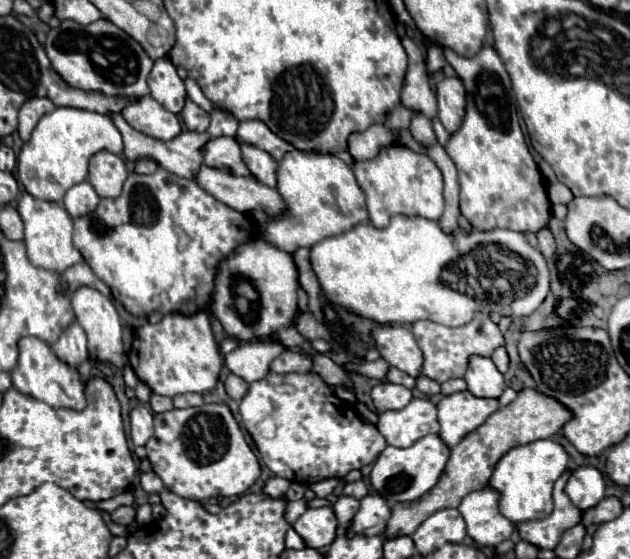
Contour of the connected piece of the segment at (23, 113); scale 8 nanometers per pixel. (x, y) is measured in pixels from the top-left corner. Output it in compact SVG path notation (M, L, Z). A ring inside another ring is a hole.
M33 97L23 103L23 107L19 111L19 135L23 141L27 141L27 137L31 137L31 131L35 129L39 117L43 117L45 113L51 113L51 109L55 109L55 105L43 97Z

